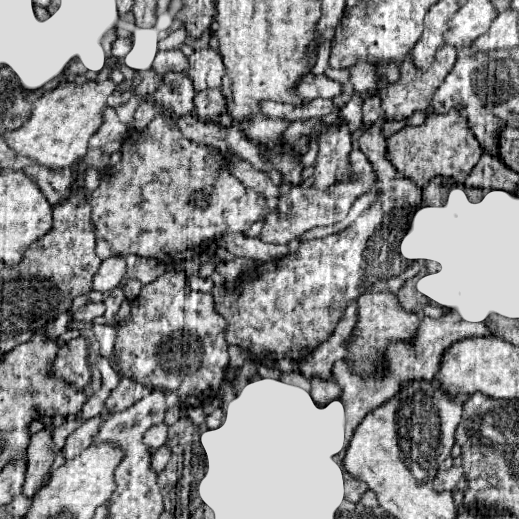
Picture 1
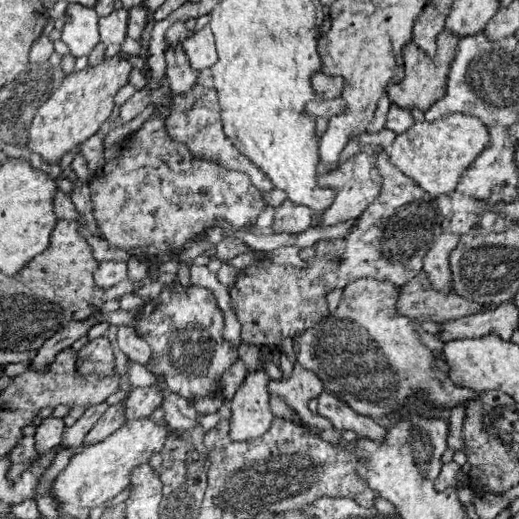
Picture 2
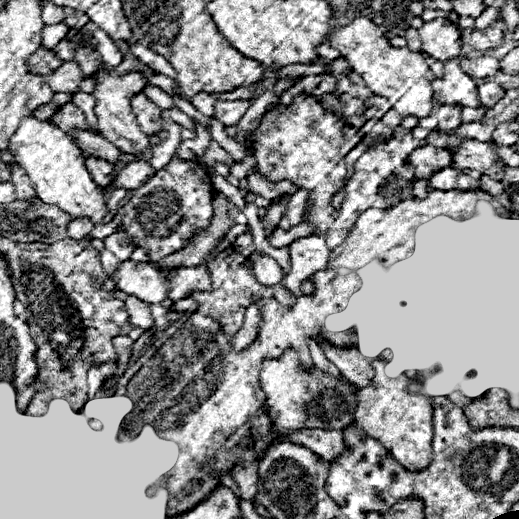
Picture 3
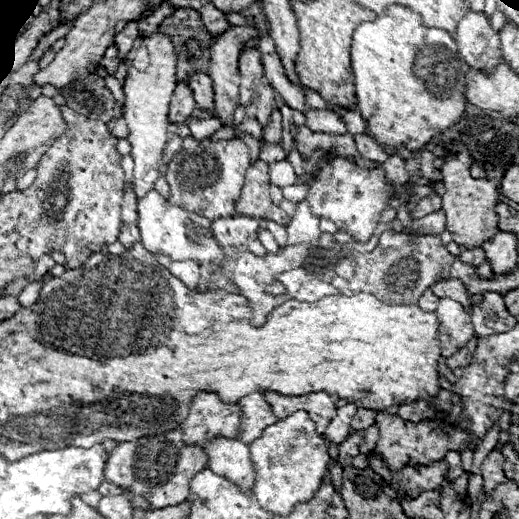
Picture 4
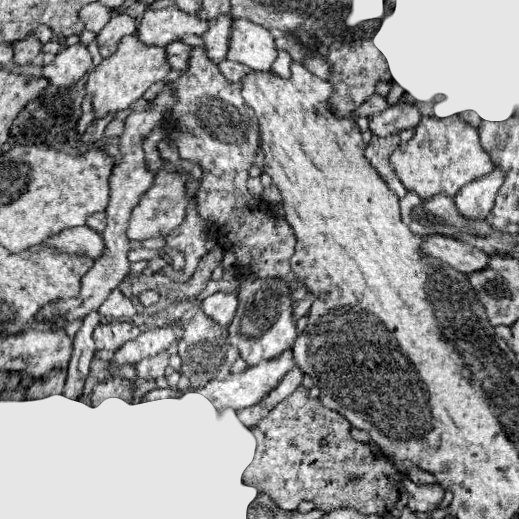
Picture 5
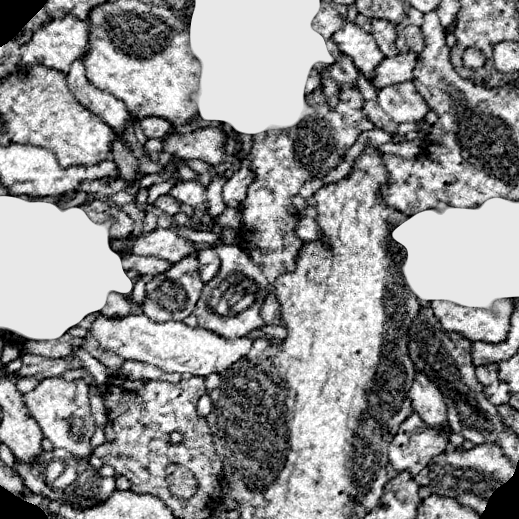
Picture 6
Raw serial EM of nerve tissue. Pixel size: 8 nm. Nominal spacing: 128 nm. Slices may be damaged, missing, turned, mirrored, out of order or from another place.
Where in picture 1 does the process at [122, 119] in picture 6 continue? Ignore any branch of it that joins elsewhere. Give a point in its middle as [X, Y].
[112, 271]

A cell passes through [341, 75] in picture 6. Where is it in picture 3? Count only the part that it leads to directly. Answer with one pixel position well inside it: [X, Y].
[449, 115]

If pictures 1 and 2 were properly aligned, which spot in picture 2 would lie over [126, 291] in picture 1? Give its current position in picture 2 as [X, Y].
[133, 293]

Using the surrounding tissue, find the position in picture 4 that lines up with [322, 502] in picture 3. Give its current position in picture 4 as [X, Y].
[178, 490]

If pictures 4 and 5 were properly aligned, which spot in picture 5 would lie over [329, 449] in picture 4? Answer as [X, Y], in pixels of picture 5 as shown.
[412, 119]

